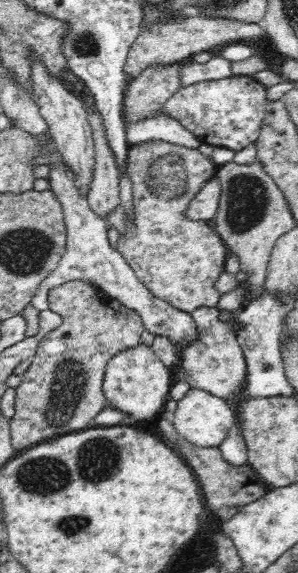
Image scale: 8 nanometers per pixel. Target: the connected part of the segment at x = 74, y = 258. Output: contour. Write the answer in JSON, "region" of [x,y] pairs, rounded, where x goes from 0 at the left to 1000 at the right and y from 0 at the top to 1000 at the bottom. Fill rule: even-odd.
{"region":[[[168,283],[158,288],[168,304],[154,312],[168,321],[168,333],[195,346],[218,368],[215,384],[225,398],[225,426],[195,466],[134,496],[128,510],[107,517],[101,529],[128,543],[158,541],[164,536],[158,506],[235,489],[312,489],[326,492],[336,506],[366,518],[406,527],[426,539],[453,541],[480,558],[480,569],[510,583],[550,583],[577,599],[591,599],[597,611],[644,592],[654,592],[648,558],[638,548],[584,538],[557,525],[517,517],[483,497],[450,471],[433,464],[416,445],[376,435],[362,424],[356,389],[315,375],[292,347],[262,340],[242,314],[221,307],[225,290],[211,283]]]}

